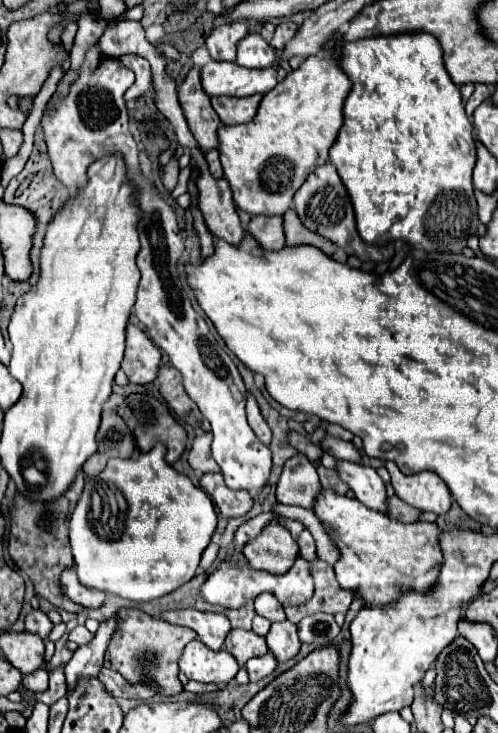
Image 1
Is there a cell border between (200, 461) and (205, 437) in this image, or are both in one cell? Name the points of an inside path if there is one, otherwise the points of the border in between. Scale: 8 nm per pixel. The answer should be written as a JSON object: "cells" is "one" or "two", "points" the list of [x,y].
{"cells":"one","points":[[200,449]]}

